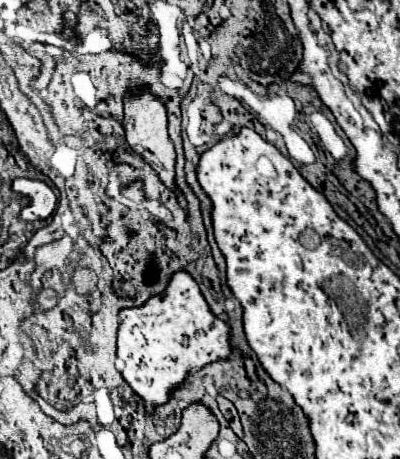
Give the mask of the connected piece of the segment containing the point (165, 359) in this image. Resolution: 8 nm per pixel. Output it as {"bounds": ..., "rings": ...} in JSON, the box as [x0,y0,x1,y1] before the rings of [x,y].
{"bounds":[118,272,230,410],"rings":[[[176,272],[172,276],[164,298],[154,296],[140,308],[122,310],[120,320],[118,358],[124,362],[122,376],[146,400],[148,410],[164,404],[190,370],[230,356],[228,324],[210,312],[198,284],[188,272]]]}

